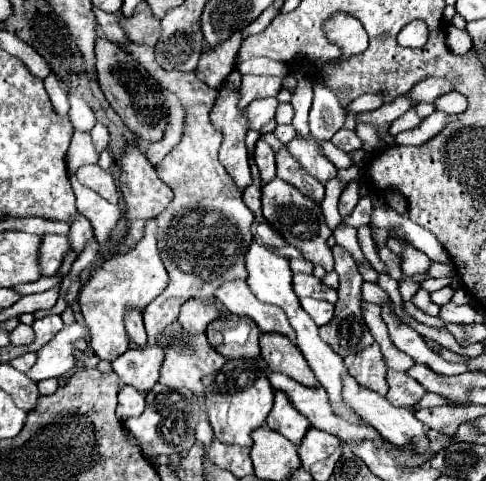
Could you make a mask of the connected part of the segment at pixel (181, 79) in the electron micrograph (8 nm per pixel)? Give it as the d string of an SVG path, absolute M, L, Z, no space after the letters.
M147 45L123 47L137 59L151 77L155 77L163 89L173 91L185 111L185 129L181 143L157 165L157 175L163 183L167 183L173 191L173 201L155 217L157 221L157 245L161 251L161 259L169 273L169 285L143 309L145 329L147 329L147 345L156 343L157 335L171 323L177 321L179 309L187 299L201 299L203 303L217 303L217 311L225 317L231 315L225 311L225 305L215 299L217 287L231 279L245 279L245 251L253 241L251 223L253 213L243 203L241 189L233 183L231 175L225 173L225 167L217 159L217 151L221 145L221 133L211 125L209 111L211 103L219 97L219 91L205 85L193 71L165 71L155 63L155 53Z

